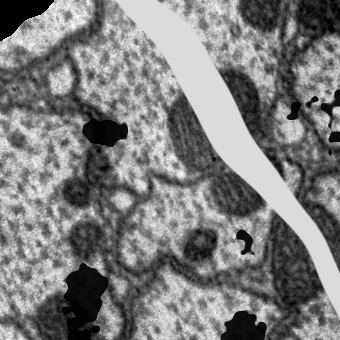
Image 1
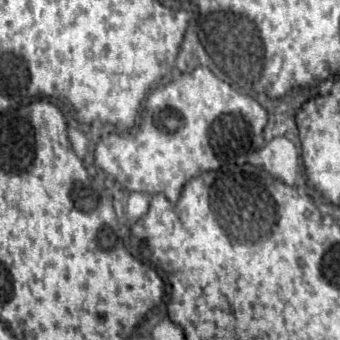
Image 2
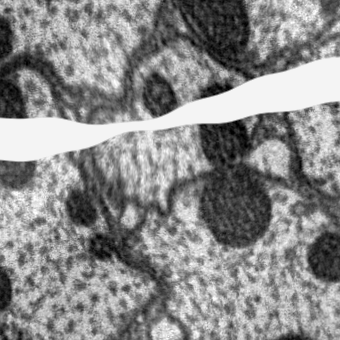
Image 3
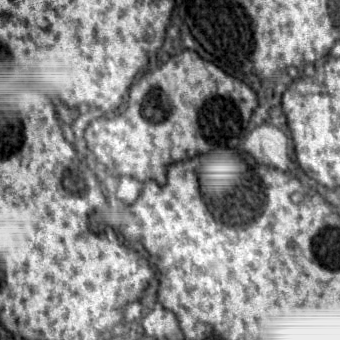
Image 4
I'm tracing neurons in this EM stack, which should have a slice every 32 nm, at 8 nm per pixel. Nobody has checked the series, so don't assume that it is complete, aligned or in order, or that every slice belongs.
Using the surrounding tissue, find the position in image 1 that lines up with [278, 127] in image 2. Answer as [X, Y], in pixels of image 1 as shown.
[304, 151]

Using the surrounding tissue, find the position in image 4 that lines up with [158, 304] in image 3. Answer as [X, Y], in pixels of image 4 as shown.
[153, 294]

